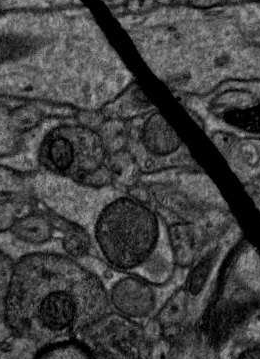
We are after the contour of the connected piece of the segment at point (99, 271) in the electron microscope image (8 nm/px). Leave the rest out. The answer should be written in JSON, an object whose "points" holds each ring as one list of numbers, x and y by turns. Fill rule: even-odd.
{"points":[[86,252,80,256,72,257,72,259,98,279,106,293,108,312,121,315,141,326,159,315,169,299,178,290,184,288,190,274,190,267,176,264,171,278,164,284,155,285,135,274,113,269,92,252]]}

